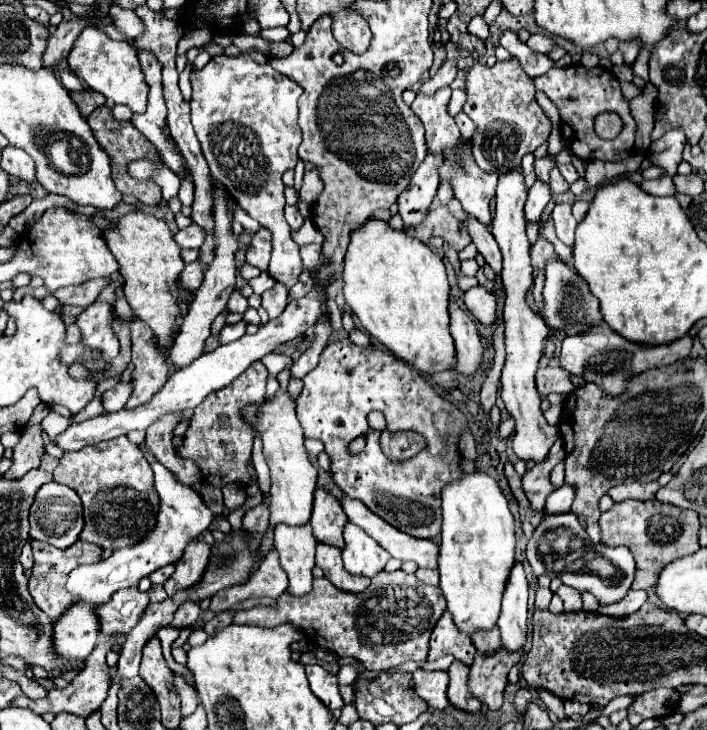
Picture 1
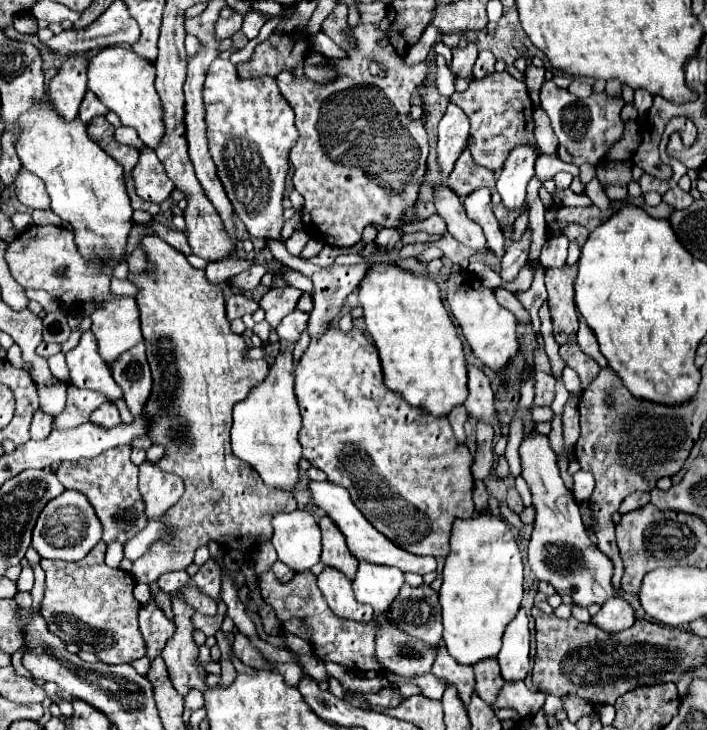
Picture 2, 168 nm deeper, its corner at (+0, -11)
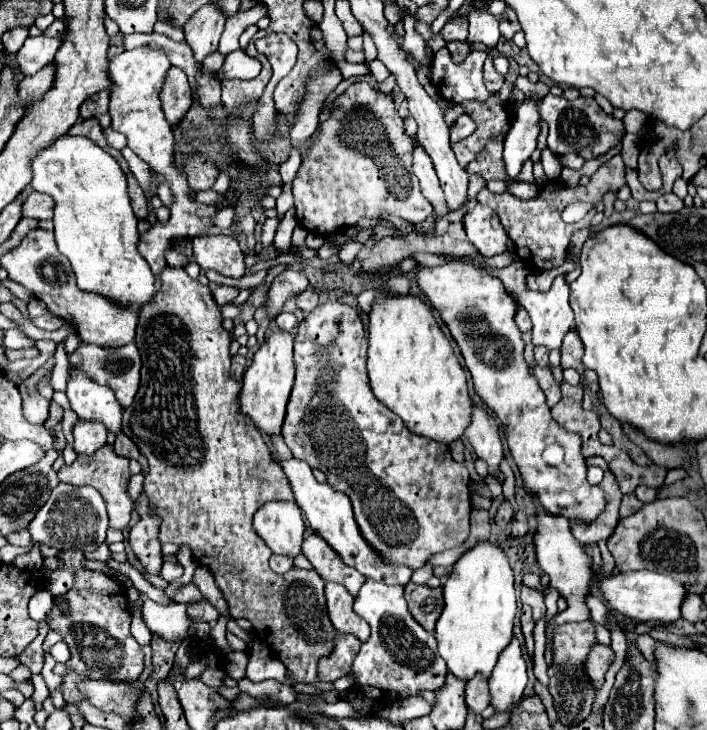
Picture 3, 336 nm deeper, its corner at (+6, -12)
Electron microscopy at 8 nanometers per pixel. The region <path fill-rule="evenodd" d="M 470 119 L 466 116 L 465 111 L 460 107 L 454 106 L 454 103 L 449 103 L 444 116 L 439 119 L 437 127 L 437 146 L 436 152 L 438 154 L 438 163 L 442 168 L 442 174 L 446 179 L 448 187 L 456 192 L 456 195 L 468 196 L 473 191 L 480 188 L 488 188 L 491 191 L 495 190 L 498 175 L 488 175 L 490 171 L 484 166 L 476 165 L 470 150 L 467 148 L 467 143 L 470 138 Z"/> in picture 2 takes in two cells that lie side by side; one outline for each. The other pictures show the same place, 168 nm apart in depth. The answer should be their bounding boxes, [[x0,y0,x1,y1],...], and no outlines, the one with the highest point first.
[[437,103,470,177],[445,148,498,196]]

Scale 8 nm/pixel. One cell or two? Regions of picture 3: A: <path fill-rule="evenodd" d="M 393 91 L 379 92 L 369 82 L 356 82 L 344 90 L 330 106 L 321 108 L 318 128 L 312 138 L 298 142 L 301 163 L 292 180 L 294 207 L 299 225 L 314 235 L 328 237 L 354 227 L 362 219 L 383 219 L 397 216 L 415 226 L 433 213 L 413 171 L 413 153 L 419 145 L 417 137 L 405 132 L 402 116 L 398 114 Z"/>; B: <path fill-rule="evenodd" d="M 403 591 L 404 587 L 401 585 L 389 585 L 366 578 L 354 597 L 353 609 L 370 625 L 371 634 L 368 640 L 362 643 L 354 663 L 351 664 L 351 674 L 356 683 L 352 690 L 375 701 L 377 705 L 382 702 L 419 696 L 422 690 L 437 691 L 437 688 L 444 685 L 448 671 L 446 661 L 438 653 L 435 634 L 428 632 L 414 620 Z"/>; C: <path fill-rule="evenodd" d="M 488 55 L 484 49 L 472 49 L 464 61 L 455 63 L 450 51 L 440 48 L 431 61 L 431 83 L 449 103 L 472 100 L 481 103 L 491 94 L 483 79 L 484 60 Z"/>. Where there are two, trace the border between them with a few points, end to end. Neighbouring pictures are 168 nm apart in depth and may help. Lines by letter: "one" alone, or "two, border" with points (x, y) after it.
A: one
B: one
C: one

